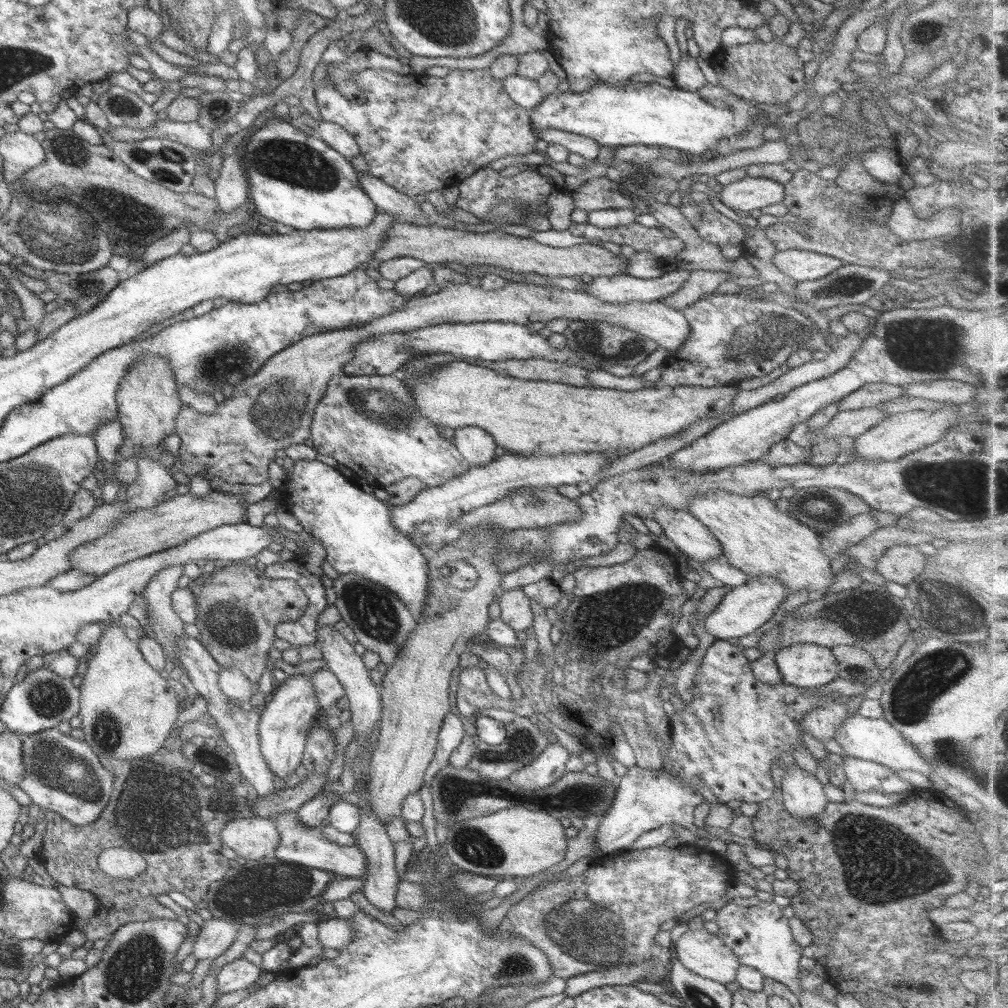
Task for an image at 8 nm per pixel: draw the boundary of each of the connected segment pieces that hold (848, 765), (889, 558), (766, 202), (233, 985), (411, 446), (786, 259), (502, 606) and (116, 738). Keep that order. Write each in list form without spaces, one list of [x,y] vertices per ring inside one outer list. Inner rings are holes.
[[[845,757],[840,766],[843,769],[846,781],[851,784],[853,792],[873,789],[881,782],[882,778],[891,774],[887,768],[883,768],[877,763],[859,760],[858,758]]]
[[[905,544],[890,546],[881,553],[874,566],[874,571],[887,582],[895,582],[909,587],[918,582],[918,575],[925,566],[923,553],[916,546]]]
[[[745,176],[741,180],[723,185],[715,197],[727,208],[742,212],[751,212],[771,206],[783,198],[784,188],[774,180],[751,178]]]
[[[243,958],[223,965],[216,972],[215,988],[218,996],[248,988],[259,977],[260,968]]]
[[[397,374],[394,375],[386,375],[386,376],[335,376],[329,381],[327,381],[327,385],[325,385],[325,393],[323,393],[323,397],[321,401],[317,403],[317,407],[313,409],[313,417],[311,417],[310,424],[310,435],[309,440],[311,440],[311,444],[313,444],[313,449],[315,452],[319,454],[323,454],[323,456],[331,456],[333,460],[347,467],[349,470],[353,471],[356,476],[356,480],[363,480],[367,485],[373,488],[381,488],[389,487],[389,485],[397,482],[397,480],[405,479],[406,477],[410,477],[413,479],[419,480],[425,487],[437,487],[451,479],[453,477],[457,477],[465,471],[467,471],[470,466],[464,460],[464,458],[457,452],[457,449],[454,447],[451,439],[445,439],[441,437],[441,434],[438,432],[438,427],[431,422],[427,422],[417,410],[415,410],[415,406],[413,406],[413,400],[411,400],[411,396],[409,396],[409,390],[403,386],[403,381]]]
[[[805,249],[777,251],[772,256],[772,263],[779,272],[792,278],[796,283],[804,280],[817,280],[843,264],[832,256],[809,252]]]
[[[521,589],[504,590],[497,596],[500,620],[515,632],[527,631],[532,626],[529,599]]]
[[[119,624],[99,625],[102,633],[88,654],[87,669],[78,686],[78,717],[81,718],[83,741],[91,747],[91,752],[96,757],[109,756],[120,761],[145,759],[165,746],[165,739],[168,738],[177,718],[177,704],[180,700],[165,679],[143,660],[135,641],[125,636],[124,629]]]

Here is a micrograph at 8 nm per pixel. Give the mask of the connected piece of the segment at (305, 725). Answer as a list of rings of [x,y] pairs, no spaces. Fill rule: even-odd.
[[[287,676],[283,682],[274,685],[260,712],[257,736],[259,752],[273,775],[275,791],[287,787],[283,780],[291,778],[300,765],[306,733],[320,714],[309,676]]]

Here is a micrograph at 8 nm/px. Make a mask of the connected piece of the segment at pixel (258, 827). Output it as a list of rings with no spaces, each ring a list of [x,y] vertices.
[[[258,817],[232,819],[223,826],[219,839],[221,847],[226,846],[245,861],[271,856],[278,844],[273,821]]]

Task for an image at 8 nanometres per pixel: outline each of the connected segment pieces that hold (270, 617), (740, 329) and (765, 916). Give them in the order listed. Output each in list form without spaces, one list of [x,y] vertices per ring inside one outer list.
[[[241,561],[229,563],[223,568],[215,568],[212,573],[203,574],[196,579],[190,579],[187,588],[193,593],[196,600],[197,619],[194,626],[198,628],[199,641],[221,667],[236,668],[247,680],[256,685],[265,670],[267,652],[272,648],[274,628],[279,623],[294,624],[303,614],[308,598],[294,580],[269,579],[261,570],[254,566],[245,565]]]
[[[708,293],[679,312],[687,321],[689,333],[685,343],[677,351],[667,353],[657,368],[660,372],[659,383],[667,387],[737,385],[745,379],[765,377],[783,365],[789,355],[797,350],[807,350],[810,354],[818,351],[827,354],[831,350],[809,318],[791,307],[779,306],[770,300],[745,300],[738,294]]]
[[[755,896],[751,898],[728,899],[719,910],[713,921],[718,926],[716,937],[723,946],[737,956],[739,965],[753,968],[765,978],[776,980],[786,986],[794,995],[800,994],[799,986],[801,969],[797,962],[802,957],[802,949],[792,937],[786,917],[773,902],[759,901]]]

